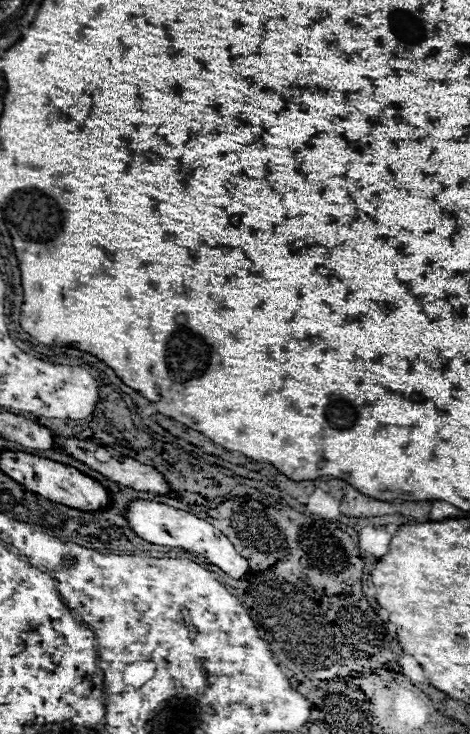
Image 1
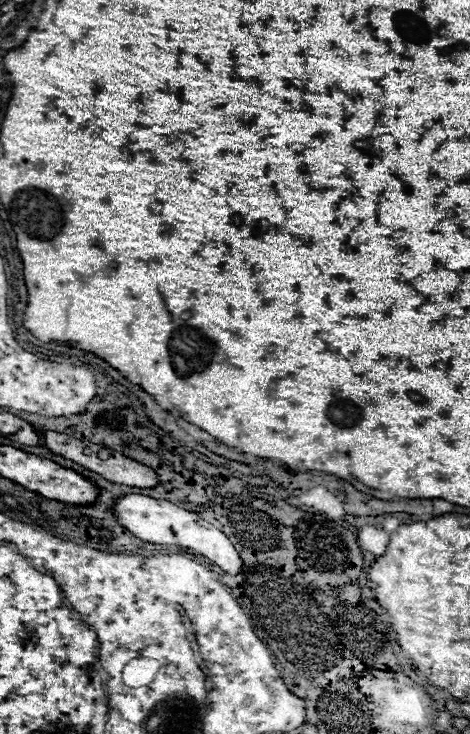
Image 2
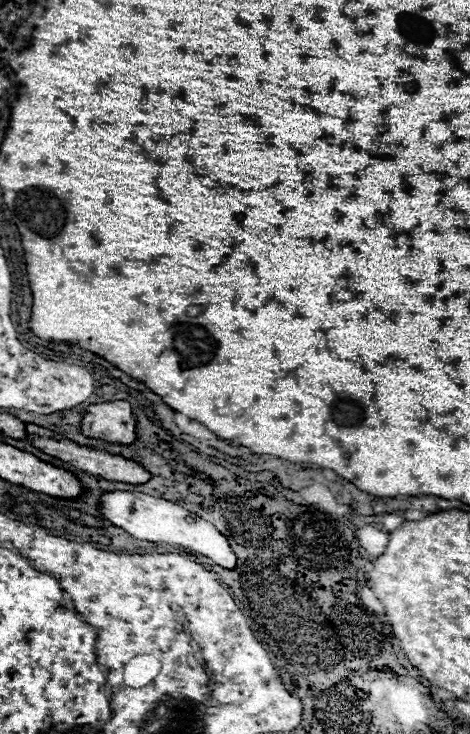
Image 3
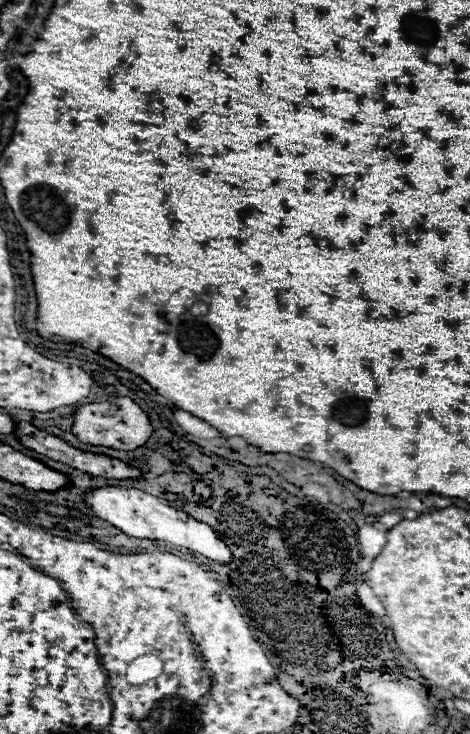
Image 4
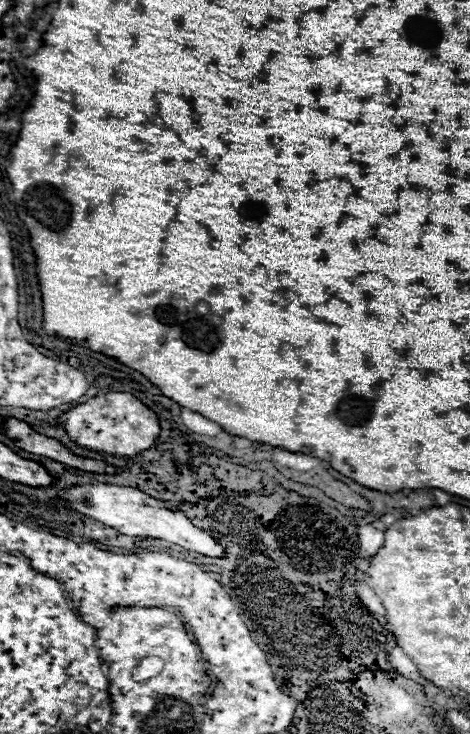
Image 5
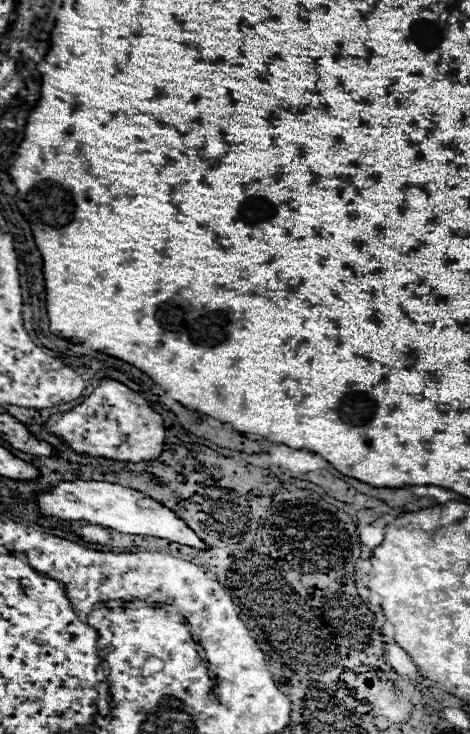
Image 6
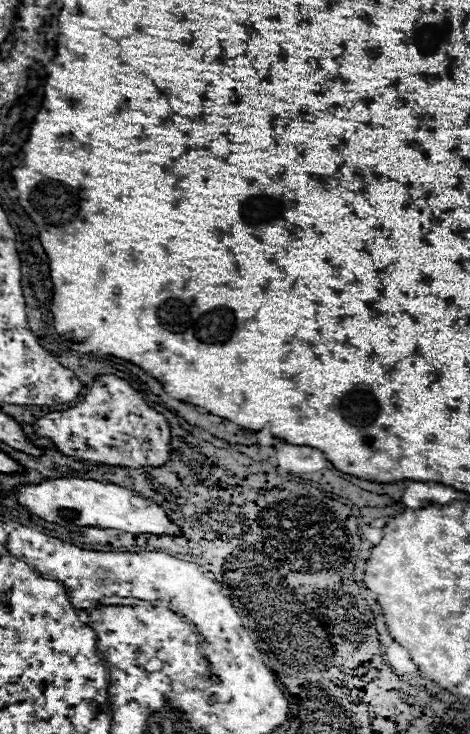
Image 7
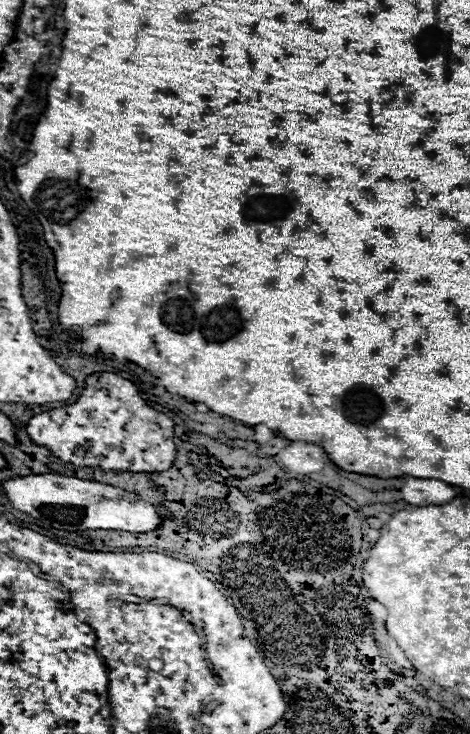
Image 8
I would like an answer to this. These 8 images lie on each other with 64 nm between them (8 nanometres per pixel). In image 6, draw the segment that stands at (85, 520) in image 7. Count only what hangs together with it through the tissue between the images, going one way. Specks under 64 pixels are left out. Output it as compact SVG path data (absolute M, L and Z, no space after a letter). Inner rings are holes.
M72 480L72 482L60 482L52 490L42 490L36 496L36 504L44 516L56 516L60 520L84 520L90 524L98 524L104 528L112 528L124 534L142 534L142 536L156 536L166 538L170 542L178 542L192 548L204 548L202 540L186 526L184 520L180 520L172 510L164 506L154 508L140 508L138 500L146 498L142 492L124 488L120 484L110 482L98 482L98 480Z

